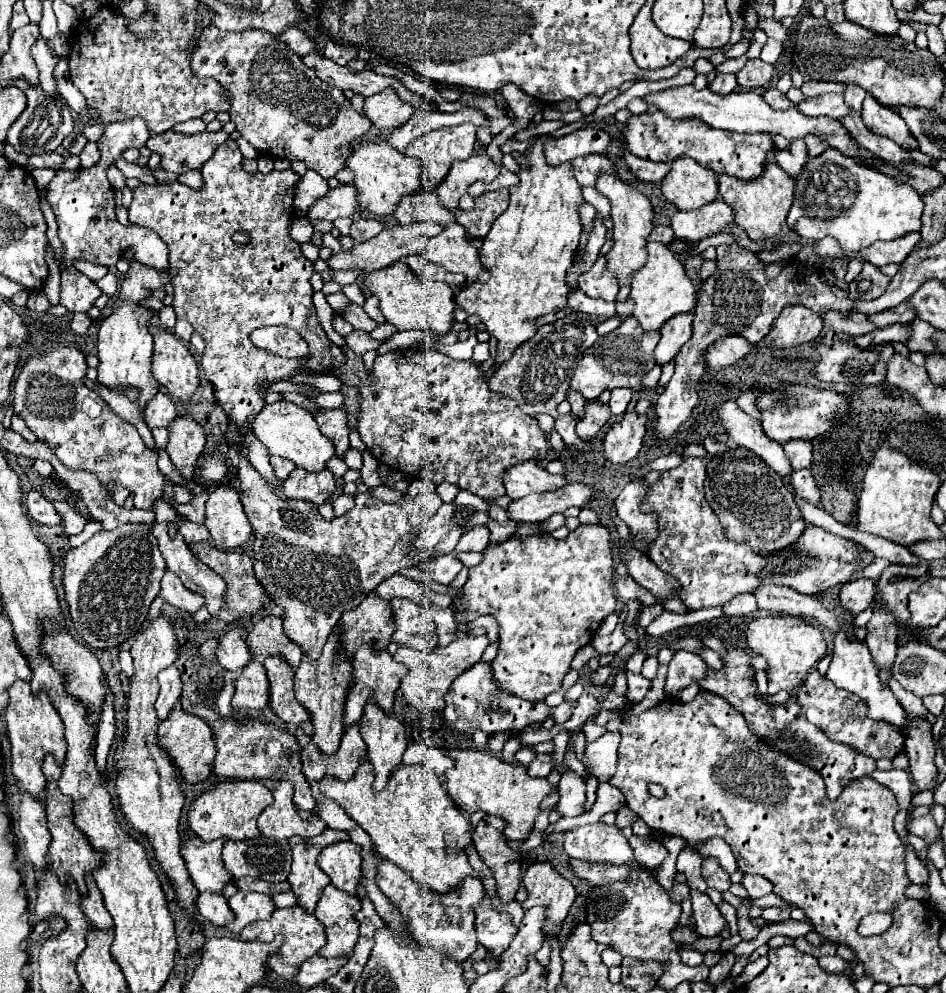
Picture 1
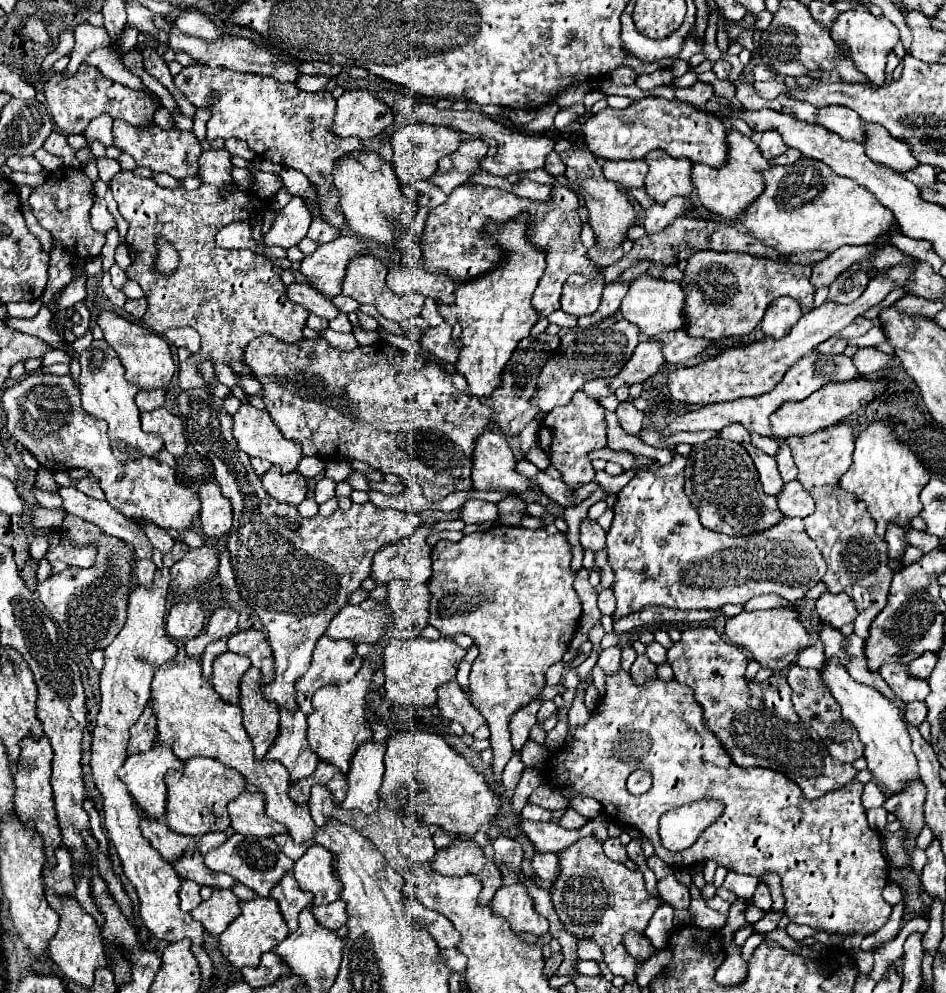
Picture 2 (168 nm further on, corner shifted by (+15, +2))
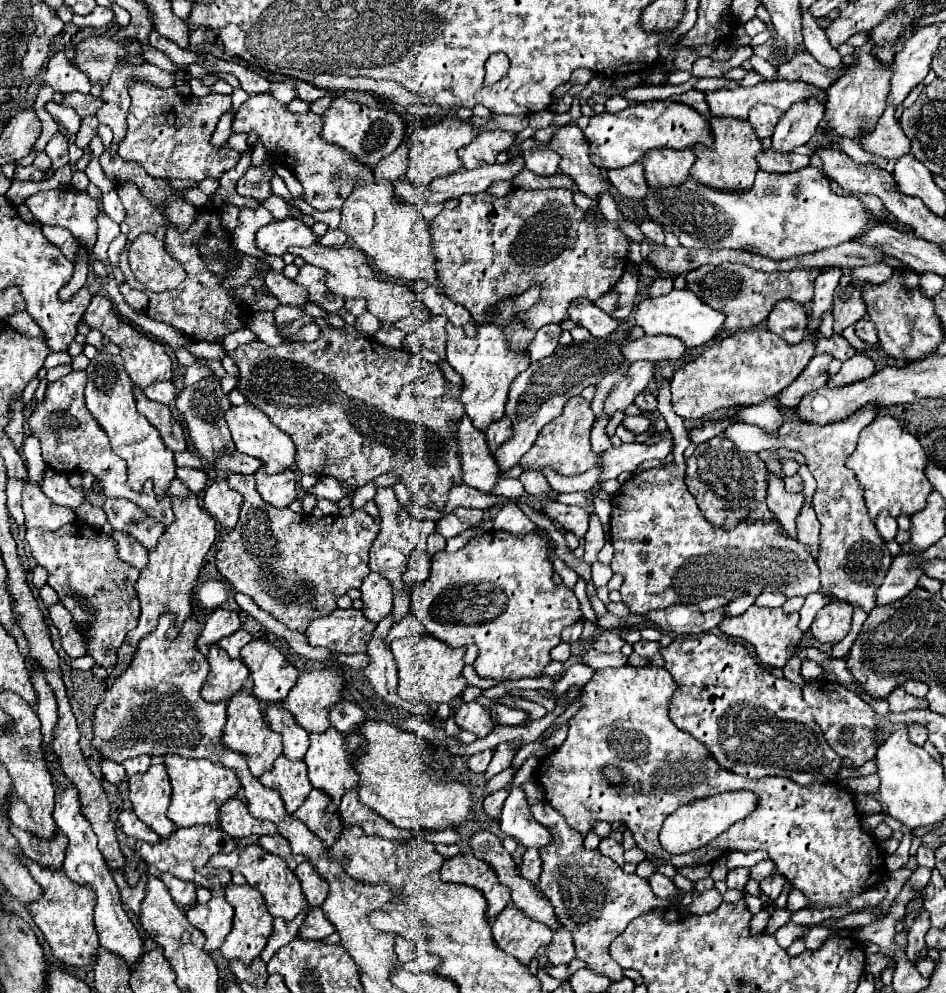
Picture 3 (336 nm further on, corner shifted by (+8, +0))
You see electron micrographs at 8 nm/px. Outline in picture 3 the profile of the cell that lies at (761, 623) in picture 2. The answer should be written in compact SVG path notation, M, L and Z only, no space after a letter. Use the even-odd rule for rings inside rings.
M750 606L744 614L736 616L736 618L724 618L720 622L720 632L730 636L730 638L742 638L746 642L750 642L756 648L756 654L760 658L762 664L772 666L772 668L782 668L792 654L798 652L798 644L802 642L804 632L798 628L798 620L800 614L784 614L780 608L758 608L758 606Z

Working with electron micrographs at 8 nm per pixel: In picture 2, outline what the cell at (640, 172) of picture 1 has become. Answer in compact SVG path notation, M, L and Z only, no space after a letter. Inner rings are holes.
M607 160L603 164L603 176L623 188L643 188L643 178L647 174L645 160Z

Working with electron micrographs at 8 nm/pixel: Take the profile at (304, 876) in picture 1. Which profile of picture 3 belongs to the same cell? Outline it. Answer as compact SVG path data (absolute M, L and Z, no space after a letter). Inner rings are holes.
M300 914L300 918L294 918L292 922L284 922L284 918L274 918L274 932L272 932L266 948L262 950L260 958L264 962L268 962L280 946L286 946L290 940L294 940L296 938L296 930L300 930L300 922L302 920L304 920L304 914Z

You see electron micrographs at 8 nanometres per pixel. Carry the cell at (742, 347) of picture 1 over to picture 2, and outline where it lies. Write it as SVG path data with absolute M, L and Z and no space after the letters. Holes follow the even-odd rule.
M663 332L659 336L655 336L655 340L663 350L663 358L669 364L681 364L687 362L689 358L697 356L699 352L703 352L711 342L705 338L693 338L687 332Z

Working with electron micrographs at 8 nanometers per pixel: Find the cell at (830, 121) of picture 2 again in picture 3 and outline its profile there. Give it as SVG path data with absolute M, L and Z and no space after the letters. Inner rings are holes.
M888 104L880 120L876 122L872 134L868 134L864 142L860 142L866 152L882 158L894 158L894 160L910 152L910 140L900 130L894 114L896 114L896 108Z

